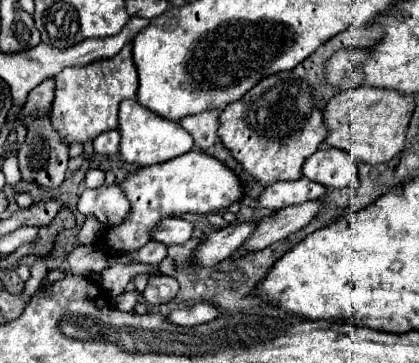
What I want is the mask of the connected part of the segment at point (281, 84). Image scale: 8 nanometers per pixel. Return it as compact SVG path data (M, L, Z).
M370 24L364 28L350 28L348 32L340 32L340 36L324 42L292 72L272 74L260 80L252 92L246 92L236 104L228 104L228 108L220 112L218 136L252 180L260 182L262 188L268 188L278 180L298 180L302 176L300 168L304 160L320 148L324 136L328 134L324 132L322 112L328 100L338 94L336 88L326 84L322 62L340 48L364 50L368 44L376 44L376 36L380 36L380 30L372 28Z

